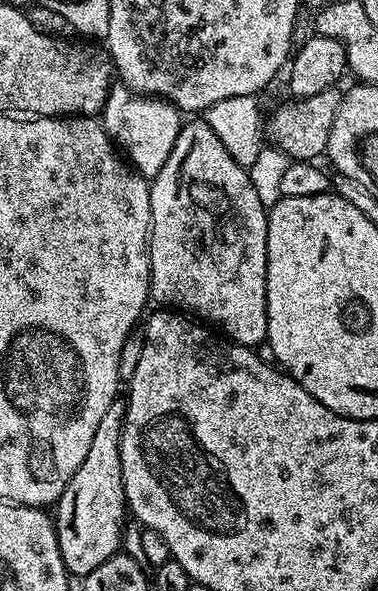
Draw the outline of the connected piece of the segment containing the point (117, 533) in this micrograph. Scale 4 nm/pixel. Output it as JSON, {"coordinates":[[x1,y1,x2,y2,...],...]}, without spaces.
{"coordinates":[[117,397,110,409,106,409,106,414,94,433,94,441,90,441,86,461,82,461,78,473,70,477,66,489,54,504,56,536,62,561,69,575,89,575,91,571,98,569,98,565,102,565,102,561,121,550,121,536,126,524,120,456,125,413,126,402,123,398]]}

